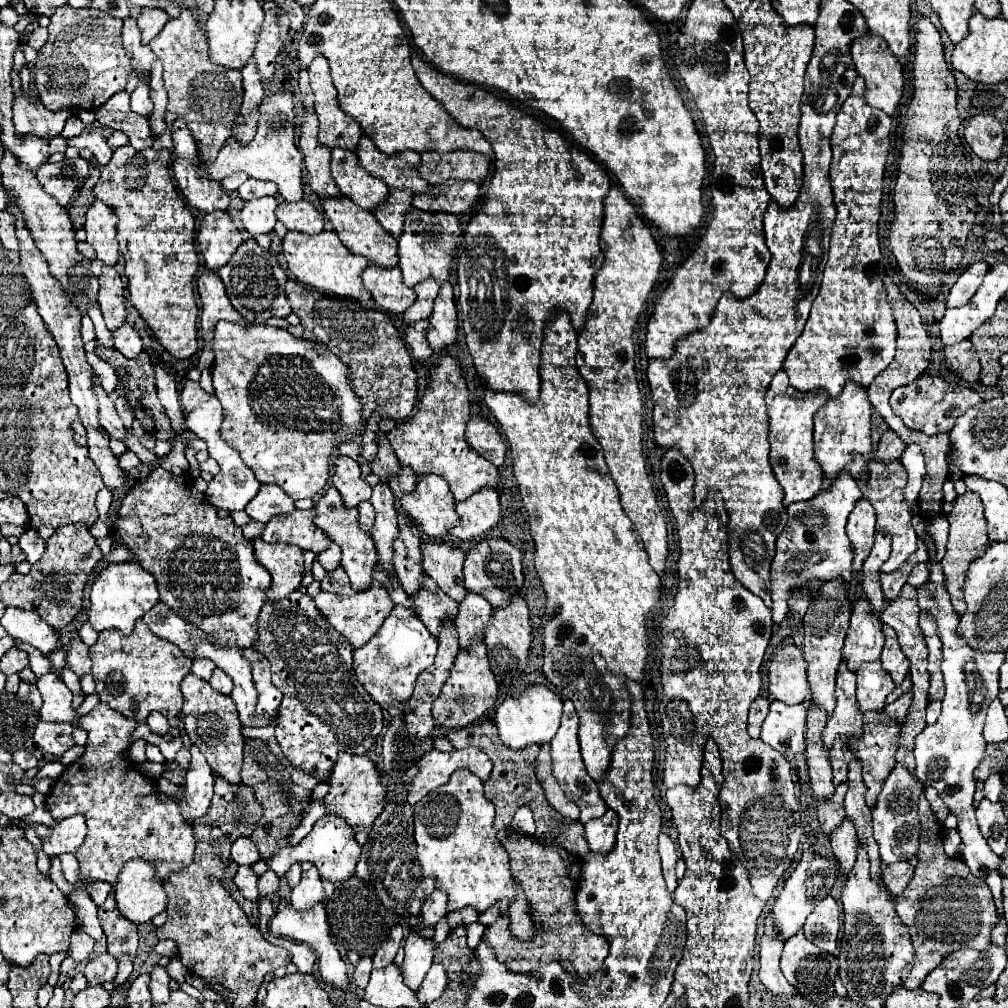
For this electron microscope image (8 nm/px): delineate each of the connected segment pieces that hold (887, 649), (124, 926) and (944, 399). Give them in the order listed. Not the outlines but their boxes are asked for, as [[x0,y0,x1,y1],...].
[[882,625,910,685],[98,893,138,959],[890,375,982,435]]

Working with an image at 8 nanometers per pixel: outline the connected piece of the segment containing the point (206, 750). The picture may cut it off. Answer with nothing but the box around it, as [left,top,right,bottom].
[182,673,244,783]

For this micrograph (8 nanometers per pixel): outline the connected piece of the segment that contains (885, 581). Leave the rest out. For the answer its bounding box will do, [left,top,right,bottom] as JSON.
[882,539,928,601]

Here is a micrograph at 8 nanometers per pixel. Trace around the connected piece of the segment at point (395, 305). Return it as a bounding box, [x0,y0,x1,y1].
[362,263,416,313]

